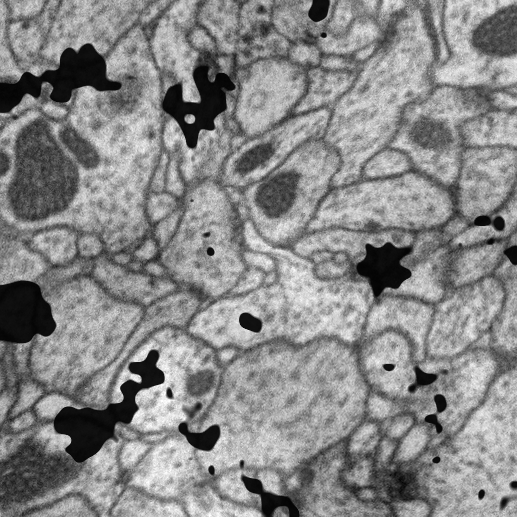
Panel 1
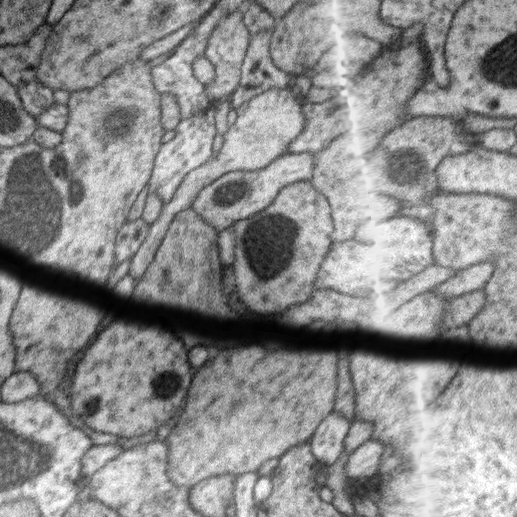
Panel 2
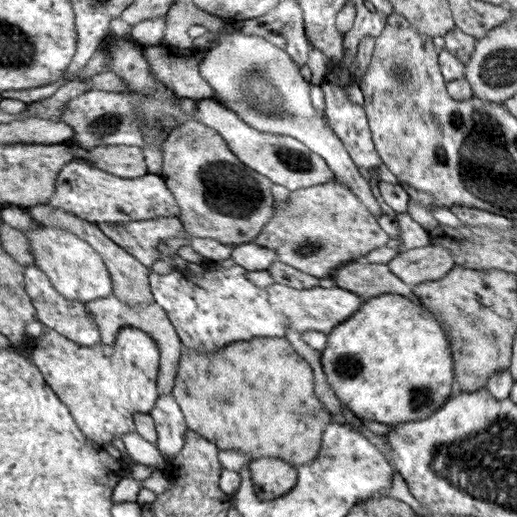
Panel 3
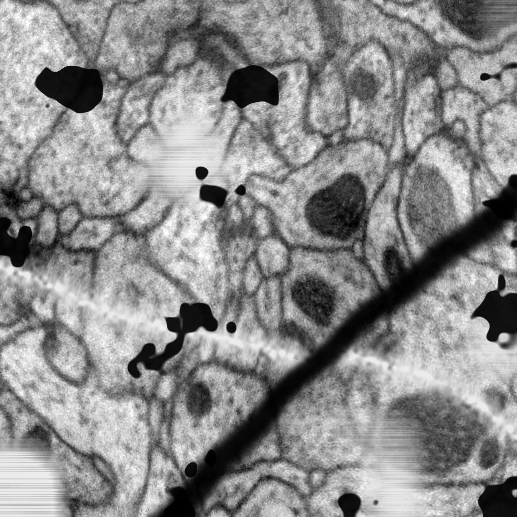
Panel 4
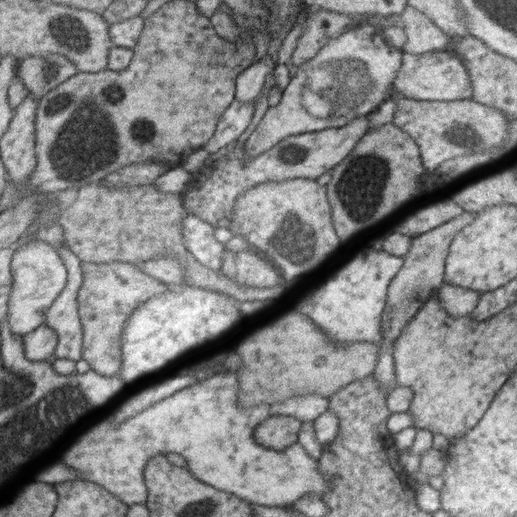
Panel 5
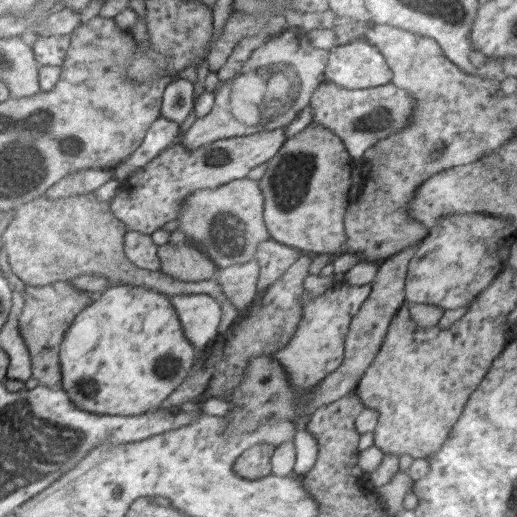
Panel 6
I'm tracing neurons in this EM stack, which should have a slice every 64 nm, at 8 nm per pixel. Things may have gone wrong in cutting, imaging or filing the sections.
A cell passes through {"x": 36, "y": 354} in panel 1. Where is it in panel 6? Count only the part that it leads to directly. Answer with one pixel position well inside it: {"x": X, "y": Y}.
{"x": 48, "y": 311}

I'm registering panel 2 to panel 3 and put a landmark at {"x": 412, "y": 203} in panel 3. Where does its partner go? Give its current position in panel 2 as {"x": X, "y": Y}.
{"x": 106, "y": 253}

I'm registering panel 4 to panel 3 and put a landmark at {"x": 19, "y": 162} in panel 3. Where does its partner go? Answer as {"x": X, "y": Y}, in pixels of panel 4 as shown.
{"x": 286, "y": 25}

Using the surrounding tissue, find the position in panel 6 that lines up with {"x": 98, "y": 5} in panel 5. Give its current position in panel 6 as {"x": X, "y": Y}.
{"x": 23, "y": 29}

